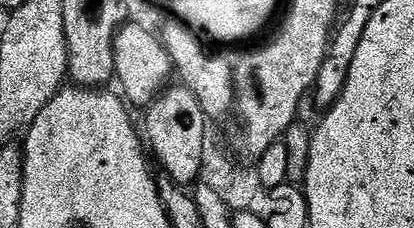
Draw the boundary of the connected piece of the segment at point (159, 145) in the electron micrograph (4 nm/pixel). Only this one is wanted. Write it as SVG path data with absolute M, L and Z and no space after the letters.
M176 83L152 98L145 113L148 114L144 117L144 125L142 121L142 133L155 164L164 168L163 176L185 187L195 186L201 180L202 137L206 120L198 99L186 86Z

